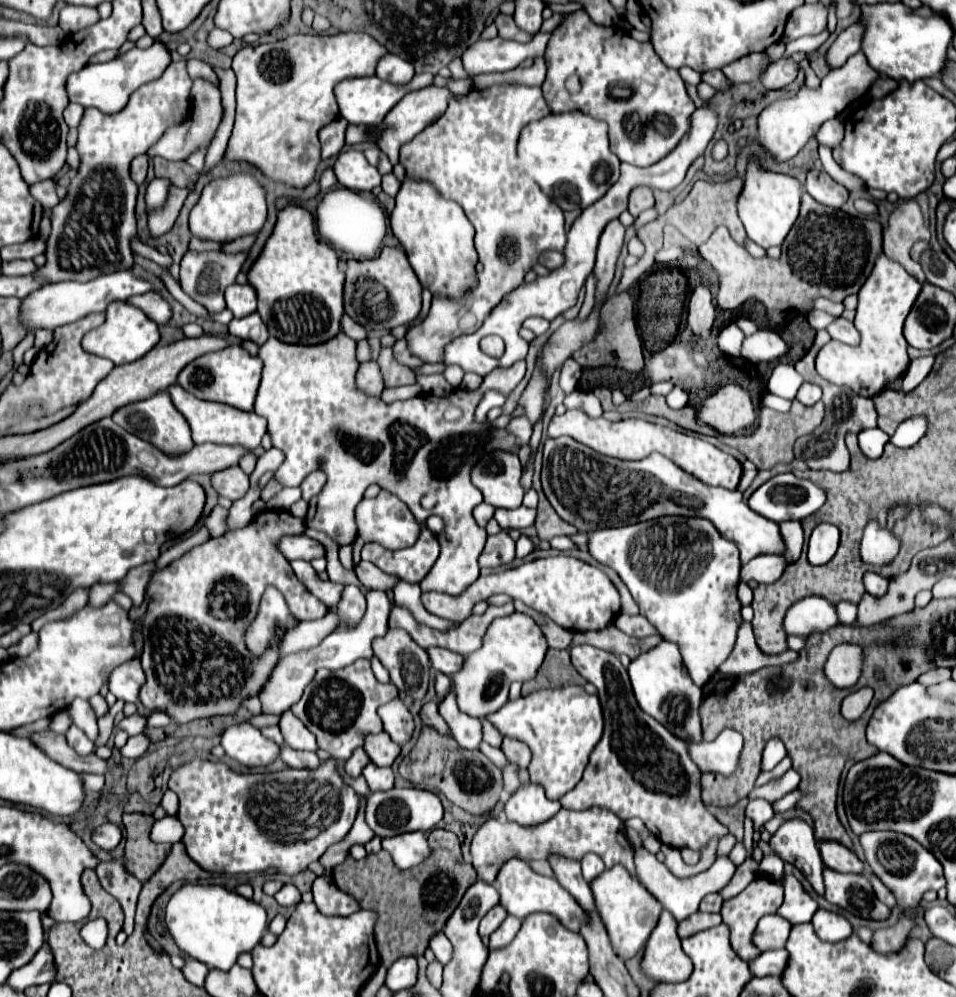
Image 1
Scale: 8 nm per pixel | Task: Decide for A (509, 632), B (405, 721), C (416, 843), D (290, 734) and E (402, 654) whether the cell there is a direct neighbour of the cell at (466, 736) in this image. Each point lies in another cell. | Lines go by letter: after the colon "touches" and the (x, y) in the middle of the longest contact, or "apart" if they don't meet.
A: touches (458, 706)
B: apart
C: apart
D: apart
E: apart

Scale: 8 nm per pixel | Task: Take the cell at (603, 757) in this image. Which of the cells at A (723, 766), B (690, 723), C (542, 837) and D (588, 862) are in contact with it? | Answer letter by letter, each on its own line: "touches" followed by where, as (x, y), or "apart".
A: touches (692, 758)
B: touches (648, 713)
C: touches (594, 806)
D: apart

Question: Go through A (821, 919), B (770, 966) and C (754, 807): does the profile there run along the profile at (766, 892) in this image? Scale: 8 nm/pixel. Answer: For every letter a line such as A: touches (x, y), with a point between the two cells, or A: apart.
A: apart
B: touches (756, 958)
C: apart

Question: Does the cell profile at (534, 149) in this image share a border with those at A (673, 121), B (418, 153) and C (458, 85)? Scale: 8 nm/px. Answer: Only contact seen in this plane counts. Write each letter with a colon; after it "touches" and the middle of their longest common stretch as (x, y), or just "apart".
A: touches (596, 119)
B: touches (531, 178)
C: apart

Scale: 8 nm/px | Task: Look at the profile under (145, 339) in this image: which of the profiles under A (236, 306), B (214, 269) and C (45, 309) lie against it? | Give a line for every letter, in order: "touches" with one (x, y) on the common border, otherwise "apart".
A: apart
B: apart
C: touches (114, 300)

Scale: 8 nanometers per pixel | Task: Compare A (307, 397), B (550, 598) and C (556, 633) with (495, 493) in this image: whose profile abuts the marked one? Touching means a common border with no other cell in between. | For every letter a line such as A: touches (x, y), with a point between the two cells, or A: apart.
A: touches (477, 461)
B: apart
C: apart

